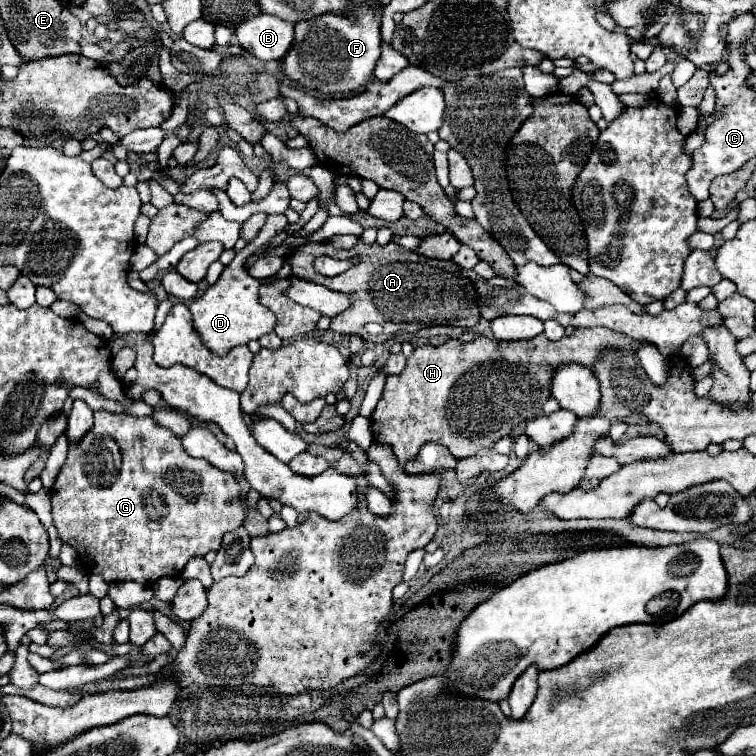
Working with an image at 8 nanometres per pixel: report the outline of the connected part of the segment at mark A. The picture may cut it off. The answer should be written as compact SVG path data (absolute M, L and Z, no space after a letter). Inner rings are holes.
M357 237L353 249L337 249L327 241L311 241L299 249L293 249L287 259L293 275L329 287L331 291L343 291L343 295L351 295L351 307L331 319L329 329L335 333L361 335L367 341L383 343L395 333L415 333L427 325L449 323L459 327L471 327L479 321L477 295L469 275L461 273L453 261L429 259L397 245L395 241L389 241L381 247L377 243L367 245L361 237ZM317 255L329 255L333 259L349 259L351 255L363 255L365 267L351 267L337 277L323 277L313 269L313 259Z

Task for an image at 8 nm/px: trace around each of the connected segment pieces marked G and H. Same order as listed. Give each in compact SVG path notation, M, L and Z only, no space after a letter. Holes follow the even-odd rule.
M97 411L95 413L95 425L91 427L91 431L87 431L87 435L79 443L69 443L67 461L61 467L59 477L57 477L55 485L53 485L51 507L53 507L53 523L57 527L57 533L61 537L61 541L63 543L69 543L77 551L79 561L85 567L85 571L103 575L103 579L107 583L113 583L113 581L137 581L137 583L143 583L143 585L151 585L159 577L179 577L181 571L183 571L183 567L185 567L185 563L193 555L205 555L211 549L217 551L219 545L221 545L223 535L227 531L233 531L235 527L239 527L243 523L245 515L247 515L247 509L241 503L241 487L239 487L235 475L213 467L205 459L195 459L195 457L187 455L187 451L183 451L181 437L177 437L171 429L159 425L153 419L153 415L147 415L147 417L111 415L111 411ZM185 473L193 473L199 479L183 479Z
M603 327L581 329L559 341L549 341L541 333L527 341L477 337L467 343L449 339L437 347L421 345L407 359L405 369L385 381L383 395L371 415L373 437L377 443L393 447L401 467L429 441L445 445L457 459L471 457L485 447L493 447L513 427L541 415L541 407L551 395L551 375L559 363L583 361L583 365L593 365L607 351L637 353L641 345Z

